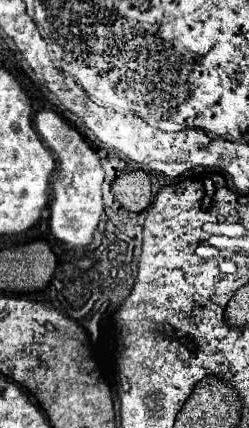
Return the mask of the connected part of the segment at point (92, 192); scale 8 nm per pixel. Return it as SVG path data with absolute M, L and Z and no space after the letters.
M39 110L35 114L35 128L41 136L41 140L51 148L51 152L57 156L57 168L53 174L53 182L51 182L51 190L53 190L53 198L51 198L51 218L49 218L49 226L51 232L57 240L61 240L63 244L77 248L77 246L87 246L93 238L93 232L97 230L97 224L101 220L103 214L103 200L101 200L101 184L103 184L103 176L105 172L101 170L99 164L99 156L95 154L95 150L81 138L81 134L71 128L57 112L53 110Z

